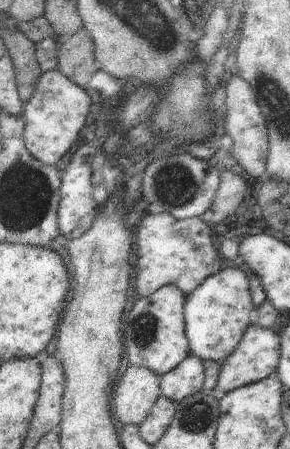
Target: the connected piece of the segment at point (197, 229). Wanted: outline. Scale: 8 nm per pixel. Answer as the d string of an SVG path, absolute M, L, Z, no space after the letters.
M167 212L148 214L137 222L137 255L141 255L141 267L135 270L135 287L139 297L153 295L167 284L175 284L187 296L211 276L211 267L221 256L213 247L210 225L201 217L178 220Z

